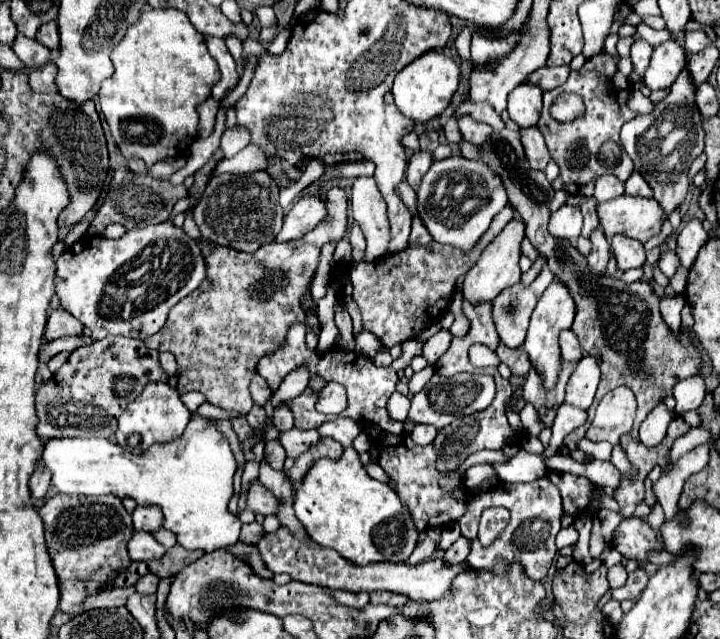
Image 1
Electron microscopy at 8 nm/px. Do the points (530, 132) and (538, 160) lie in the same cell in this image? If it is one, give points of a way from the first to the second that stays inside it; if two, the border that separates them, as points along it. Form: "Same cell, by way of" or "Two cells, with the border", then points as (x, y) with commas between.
Same cell, by way of (532, 147)

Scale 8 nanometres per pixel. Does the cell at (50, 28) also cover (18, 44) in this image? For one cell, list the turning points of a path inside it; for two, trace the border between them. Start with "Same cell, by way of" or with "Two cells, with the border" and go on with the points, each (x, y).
Two cells, with the border (35, 38), (37, 39), (37, 41), (39, 41), (39, 43), (45, 45), (47, 49), (50, 49), (54, 54)

